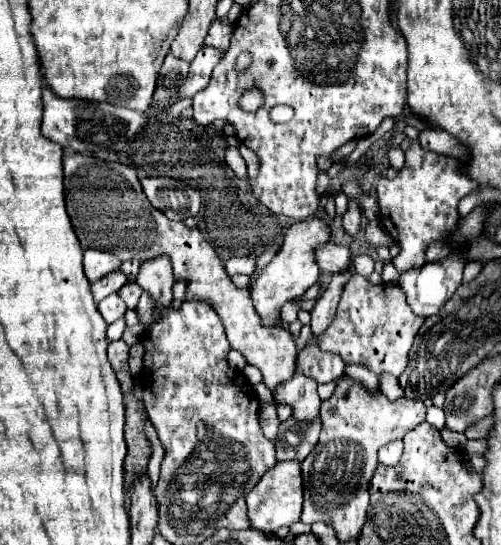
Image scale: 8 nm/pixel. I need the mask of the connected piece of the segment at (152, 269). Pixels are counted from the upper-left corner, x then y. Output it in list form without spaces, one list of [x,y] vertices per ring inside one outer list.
[[[158,256],[152,260],[146,260],[140,270],[138,276],[134,280],[144,292],[148,292],[152,296],[152,300],[156,302],[156,314],[154,318],[158,318],[162,314],[162,308],[166,304],[172,304],[172,284],[174,284],[174,276],[172,276],[172,264],[168,256]]]

